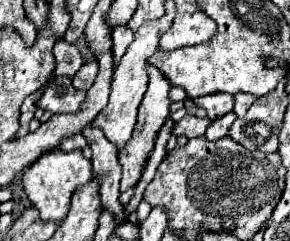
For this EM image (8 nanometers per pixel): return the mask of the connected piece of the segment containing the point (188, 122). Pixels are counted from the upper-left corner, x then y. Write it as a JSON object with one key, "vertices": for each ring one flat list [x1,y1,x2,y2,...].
{"vertices":[[186,115,184,119,180,119,174,129,172,129,172,135,186,135,188,139,192,137,198,137,198,135,204,135,206,127,208,127,208,119,198,119,198,117,192,117,192,115]]}

